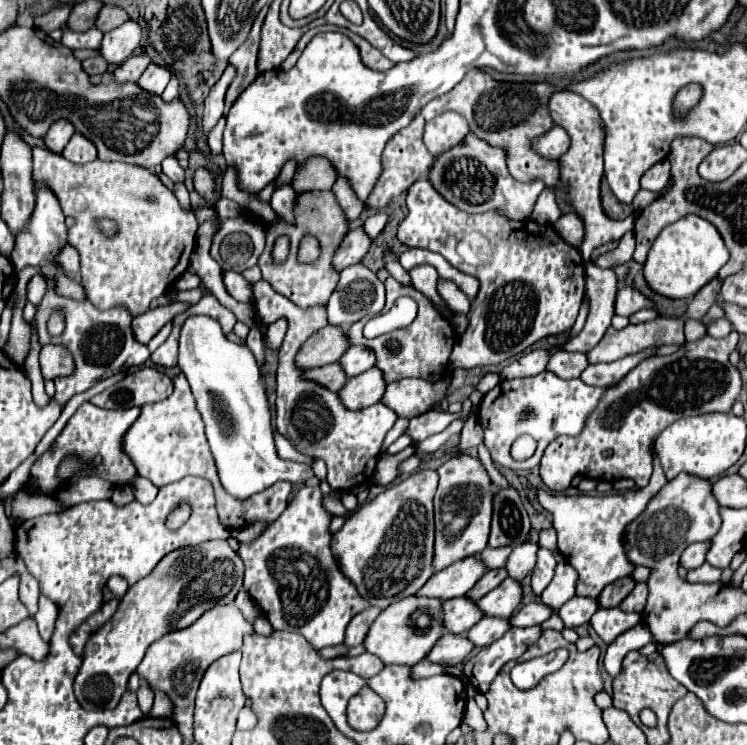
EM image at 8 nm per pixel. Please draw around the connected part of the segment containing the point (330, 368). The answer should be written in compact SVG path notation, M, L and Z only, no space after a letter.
M330 363L326 367L310 369L310 371L306 371L306 377L322 383L324 387L328 387L332 391L340 391L348 381L348 375L342 375L342 367L338 367L338 363Z

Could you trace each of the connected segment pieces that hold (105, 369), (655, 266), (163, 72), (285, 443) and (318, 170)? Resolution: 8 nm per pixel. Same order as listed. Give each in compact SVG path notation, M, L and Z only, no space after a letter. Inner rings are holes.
M50 283L44 297L42 297L42 301L40 301L40 305L36 307L36 315L30 323L36 329L38 343L42 347L44 345L62 345L74 357L74 371L66 377L56 377L54 379L54 383L56 383L54 399L60 405L64 405L72 395L90 389L96 381L112 377L112 375L116 375L124 369L132 369L136 365L142 365L150 357L148 347L134 339L132 315L130 315L130 311L126 311L126 307L110 307L110 311L102 311L102 309L94 307L90 303L90 299L86 299L86 297L80 299L80 301L64 297L64 295L60 295L60 297L62 299L58 299L58 295L54 291L54 283ZM52 307L62 307L64 313L66 313L66 329L60 337L50 337L44 329L44 323L48 319L48 311Z
M686 215L676 223L664 227L664 231L656 237L644 263L644 277L648 285L664 297L690 299L718 275L726 261L728 249L718 229L698 215Z
M150 63L146 67L146 71L142 73L142 77L138 79L138 85L148 89L150 93L154 95L160 95L164 91L164 87L168 85L170 81L170 69L166 69L164 65L158 65L158 63Z
M274 431L274 443L276 443L276 451L278 451L278 455L282 457L282 459L290 459L290 461L300 461L300 463L312 463L312 459L310 457L306 457L306 455L302 455L300 451L296 451L294 449L294 445L284 437L284 435L280 435L278 431Z
M306 159L302 167L296 167L296 175L292 179L294 191L308 189L330 189L336 181L334 167L326 163L326 159Z

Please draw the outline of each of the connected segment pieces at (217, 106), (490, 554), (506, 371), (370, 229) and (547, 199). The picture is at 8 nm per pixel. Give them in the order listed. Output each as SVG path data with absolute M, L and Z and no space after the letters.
M228 65L226 71L222 73L222 77L216 81L216 85L212 87L210 95L206 97L204 101L204 117L202 117L202 125L204 125L204 131L210 131L218 119L222 117L222 109L224 109L224 97L226 97L226 91L232 83L236 75L236 67L234 65Z
M486 547L480 553L480 557L482 557L482 561L486 563L488 569L496 569L496 567L504 567L506 565L506 559L510 557L510 551L512 551L512 547L500 547L500 549Z
M536 349L532 353L526 353L512 361L508 367L502 369L502 379L512 379L512 377L528 377L546 371L546 365L550 361L550 353L546 349Z
M376 211L376 213L372 213L372 215L366 219L366 223L364 223L364 231L374 239L374 237L384 229L386 223L388 223L388 215L382 213L382 211Z
M546 187L536 201L536 207L532 211L532 219L538 223L556 223L560 219L560 215L562 213L556 203L556 189Z

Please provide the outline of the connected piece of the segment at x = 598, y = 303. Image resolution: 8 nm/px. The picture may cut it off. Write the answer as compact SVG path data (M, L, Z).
M595 266L585 268L585 294L590 299L590 313L584 329L566 341L568 351L590 351L610 327L618 293L618 275L613 270Z

